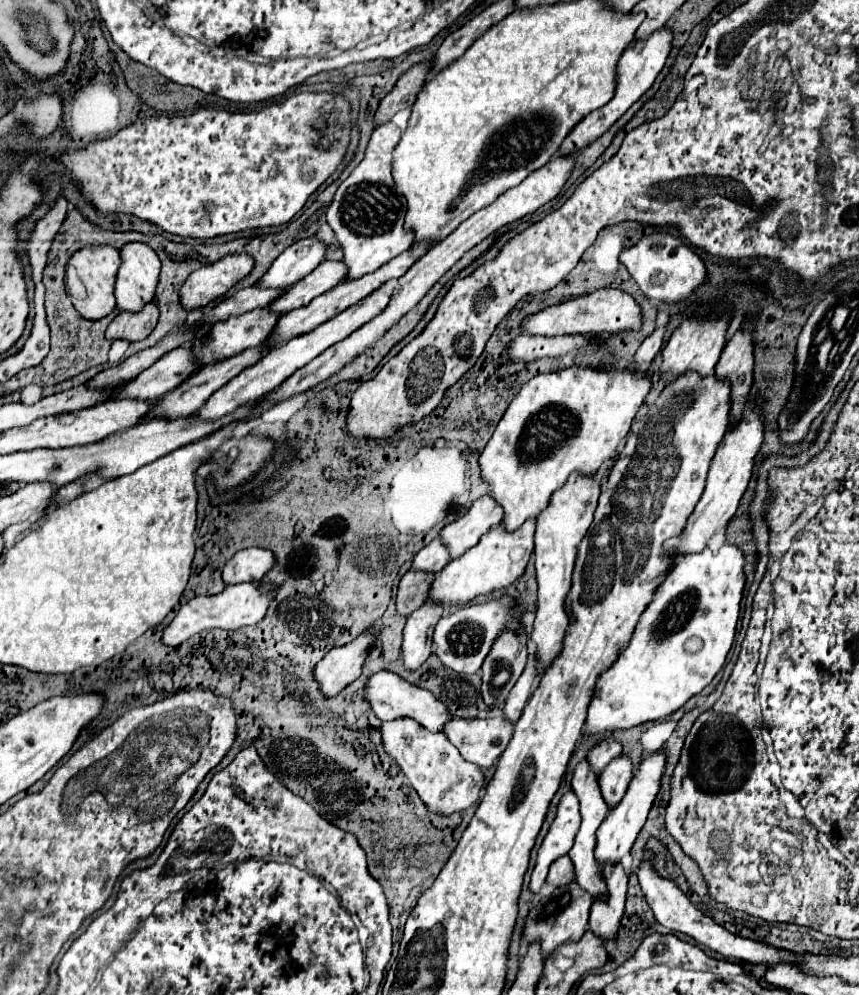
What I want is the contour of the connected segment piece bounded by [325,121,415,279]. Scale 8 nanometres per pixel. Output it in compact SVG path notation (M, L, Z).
M387 121L379 125L367 145L365 159L359 167L339 185L331 205L325 211L327 223L337 235L345 251L345 265L349 267L347 279L359 279L361 275L377 271L389 259L407 251L413 245L413 231L405 229L405 197L397 191L391 177L393 147L401 139L401 129Z

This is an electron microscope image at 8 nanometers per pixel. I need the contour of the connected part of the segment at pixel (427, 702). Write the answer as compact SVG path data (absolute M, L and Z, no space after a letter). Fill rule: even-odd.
M379 671L375 673L365 687L365 695L367 701L371 703L373 713L381 719L381 721L391 721L391 719L401 719L401 717L409 717L417 723L421 723L421 727L433 731L433 733L441 733L445 729L445 725L451 721L451 713L449 709L435 699L435 695L431 691L425 691L421 687L415 687L411 683L407 683L405 679L401 679L395 673L389 671Z

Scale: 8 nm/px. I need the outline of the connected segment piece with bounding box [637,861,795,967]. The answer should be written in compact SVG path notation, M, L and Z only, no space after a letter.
M641 861L639 865L639 871L637 871L637 877L639 877L639 885L643 889L643 895L649 903L649 907L653 909L655 913L655 919L671 929L671 931L679 931L679 933L685 933L689 937L693 937L697 943L721 953L723 957L735 957L735 959L741 959L741 961L749 961L749 963L765 963L767 967L771 967L773 963L777 961L791 961L795 963L795 953L789 953L789 951L781 951L781 949L773 949L773 947L767 947L765 943L759 943L759 941L751 941L751 939L743 939L743 937L737 937L737 935L731 935L727 929L723 929L721 925L717 925L711 917L705 917L685 895L683 891L673 885L671 881L665 881L663 877L659 877L659 873L653 869L651 861Z

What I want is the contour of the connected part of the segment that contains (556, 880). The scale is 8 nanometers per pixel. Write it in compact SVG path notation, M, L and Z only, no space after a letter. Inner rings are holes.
M563 855L561 859L557 859L557 863L553 863L553 867L549 869L549 877L547 883L551 885L565 885L573 881L573 863L567 855Z

